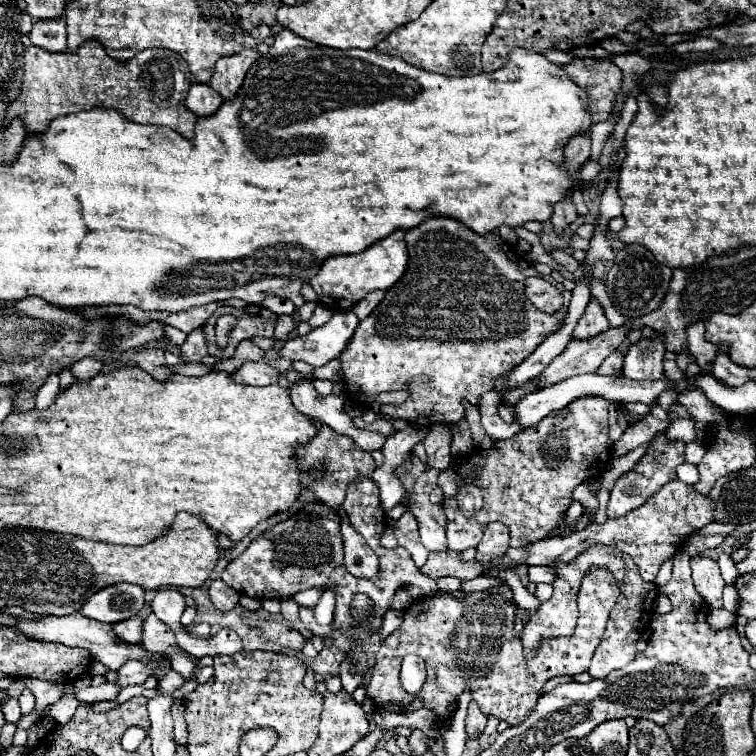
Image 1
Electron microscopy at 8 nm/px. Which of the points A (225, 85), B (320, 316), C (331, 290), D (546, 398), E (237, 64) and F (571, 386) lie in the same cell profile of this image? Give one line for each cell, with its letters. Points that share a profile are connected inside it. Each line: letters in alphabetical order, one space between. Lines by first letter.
A E
B
C
D F

